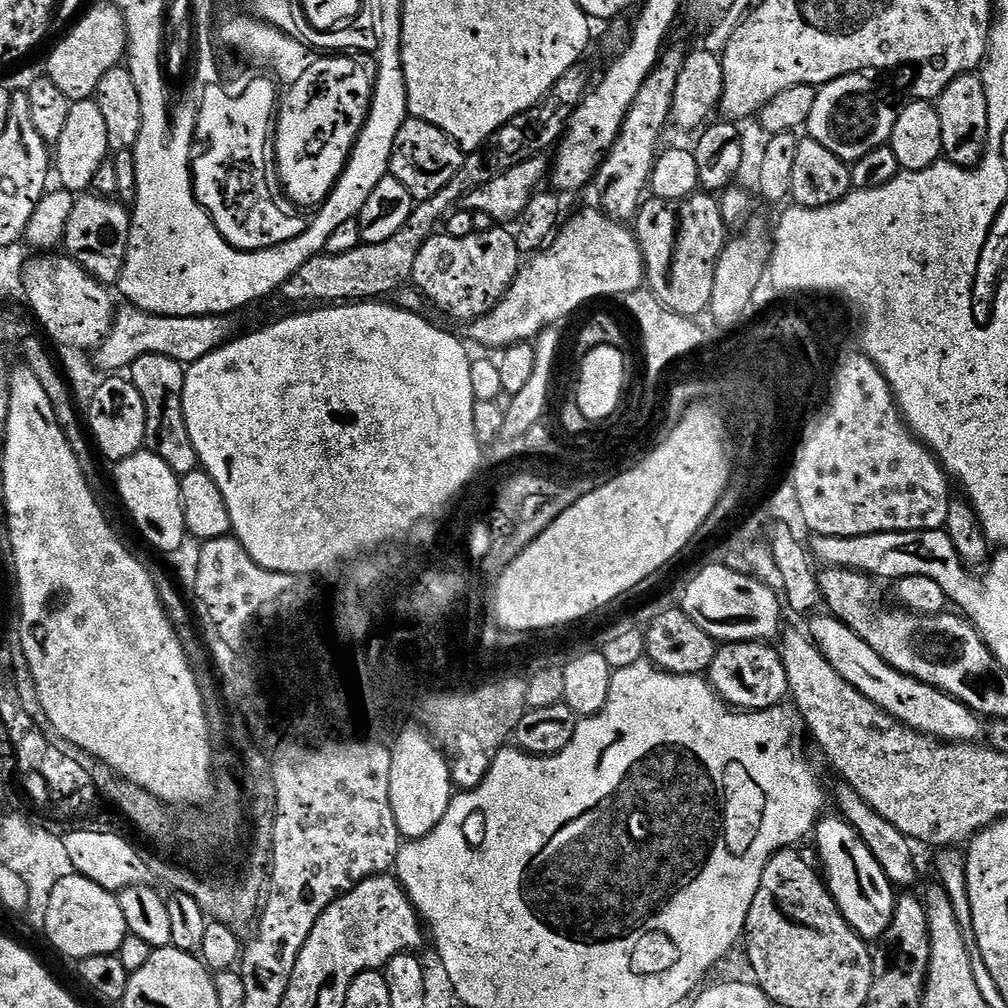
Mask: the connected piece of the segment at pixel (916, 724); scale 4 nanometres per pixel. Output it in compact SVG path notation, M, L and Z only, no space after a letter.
M823 615L816 616L809 622L808 628L806 627L807 635L812 637L813 644L828 659L830 666L834 666L834 670L838 670L838 674L842 674L842 678L846 678L850 686L870 698L870 702L874 702L907 728L923 732L925 736L934 736L945 742L976 742L981 739L981 717L961 700L891 668L859 634L850 630L850 626L846 626L837 616Z

